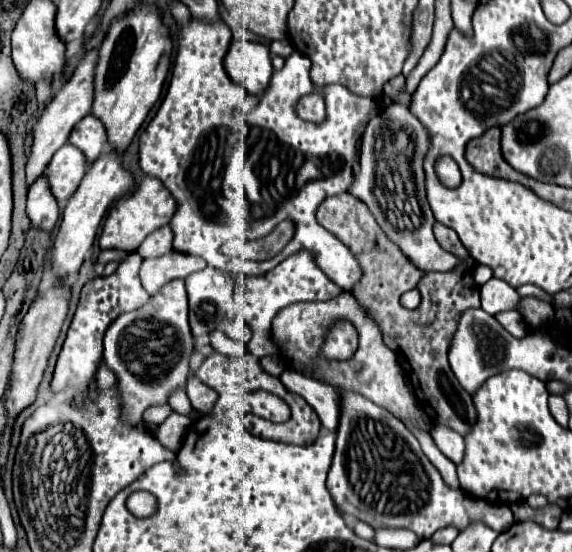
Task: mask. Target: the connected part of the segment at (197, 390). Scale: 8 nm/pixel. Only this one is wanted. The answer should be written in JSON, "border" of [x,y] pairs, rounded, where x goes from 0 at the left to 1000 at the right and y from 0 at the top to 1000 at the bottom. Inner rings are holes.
{"border":[[[334,681],[334,685],[327,688],[323,710],[327,710],[327,717],[330,717],[337,739],[341,739],[344,746],[351,746],[351,750],[365,750],[365,746],[372,743],[376,728],[379,728],[379,714],[376,714],[365,699],[358,699],[351,688],[344,688],[341,681]]]}

